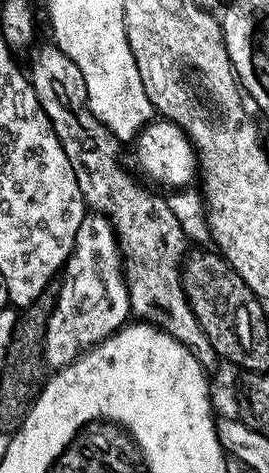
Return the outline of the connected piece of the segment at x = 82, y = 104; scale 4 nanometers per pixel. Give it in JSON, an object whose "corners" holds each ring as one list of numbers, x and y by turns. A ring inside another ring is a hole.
{"corners":[[56,43,48,44,38,44,32,50,33,70,28,70,27,76,33,82,35,95,63,151,67,151,67,159,71,159,71,167,86,206,106,217,117,233,125,286,129,292,130,314,142,322,156,325,187,346,202,365,212,366,212,361,215,361,213,348,207,335,203,335,203,329,199,327,181,286,181,263,187,248,185,229,176,211,163,198,156,197,152,188,146,187,132,172,129,174,121,166,122,146,89,110,83,71,79,71,79,67,63,55]]}

